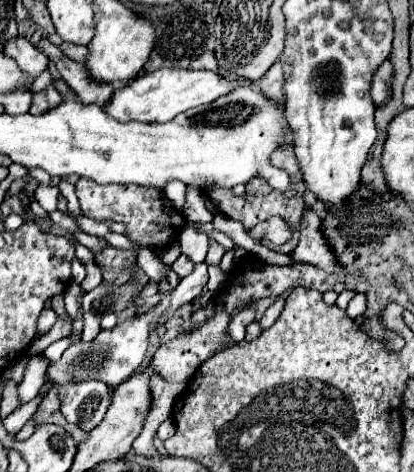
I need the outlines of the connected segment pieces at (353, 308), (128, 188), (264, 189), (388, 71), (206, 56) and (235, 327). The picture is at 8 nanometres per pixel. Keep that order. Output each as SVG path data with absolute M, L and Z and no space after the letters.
M356 293L355 296L349 302L349 305L346 309L347 315L352 319L363 315L367 308L366 303L367 298L365 293Z
M79 179L77 197L85 217L123 223L125 237L129 237L137 247L147 247L151 251L159 245L167 245L167 241L175 243L185 227L185 217L171 205L165 193L159 193L159 189L143 189L143 185L95 185L95 181Z
M251 179L249 183L247 183L247 193L261 193L261 195L267 195L267 193L271 193L273 189L269 187L269 183L267 181L263 181L263 179Z
M383 63L375 73L373 85L371 85L371 97L377 107L383 107L391 99L391 85L389 85L391 79L393 79L393 65Z
M205 51L203 55L199 55L199 57L189 65L189 69L215 69L215 65L217 65L215 55L213 55L211 51Z
M251 307L241 309L237 315L234 315L230 320L227 330L228 341L234 343L241 341L243 335L245 335L245 327L253 321L253 317L255 317L255 311Z

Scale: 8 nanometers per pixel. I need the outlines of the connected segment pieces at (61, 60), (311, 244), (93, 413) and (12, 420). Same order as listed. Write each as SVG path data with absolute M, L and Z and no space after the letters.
M41 39L37 43L37 47L55 63L57 71L61 73L63 81L77 93L77 97L83 101L83 103L95 103L95 105L105 105L111 95L113 95L113 87L111 85L99 85L95 83L87 71L85 71L85 65L79 65L75 61L71 61L69 57L65 57L61 53L59 47L55 47L53 43L49 43L49 39Z
M305 209L301 221L301 239L297 249L293 251L293 259L299 263L315 265L327 273L341 273L345 269L337 263L331 245L327 245L321 225L323 221L319 219L319 215L313 209Z
M79 381L59 387L61 413L69 423L79 425L83 431L95 429L107 413L109 389L103 381Z
M39 393L33 401L29 401L29 403L25 403L25 405L21 405L11 417L5 417L3 419L3 425L5 425L5 429L11 433L11 435L15 435L33 415L35 415L35 409L39 407L39 403L43 401L43 397L45 397L45 393Z

